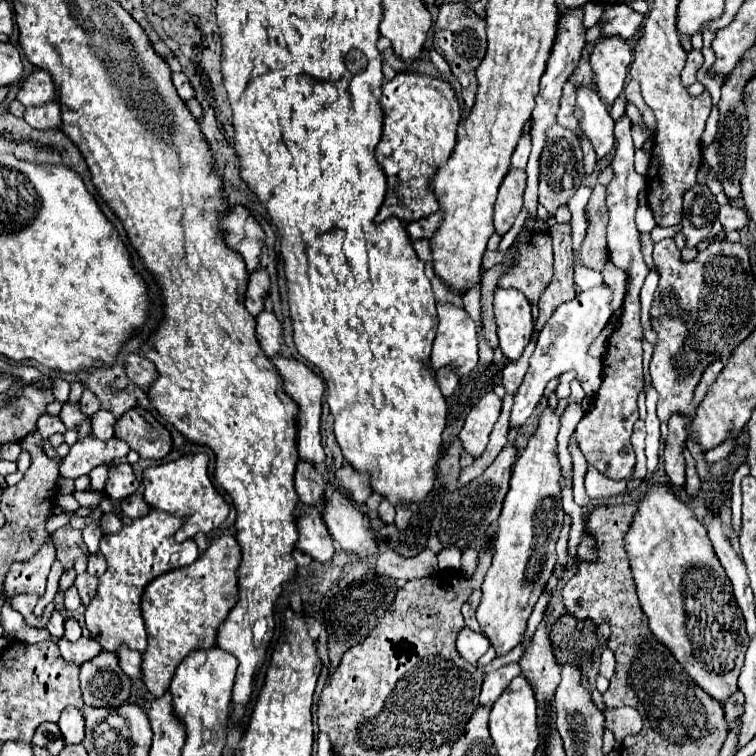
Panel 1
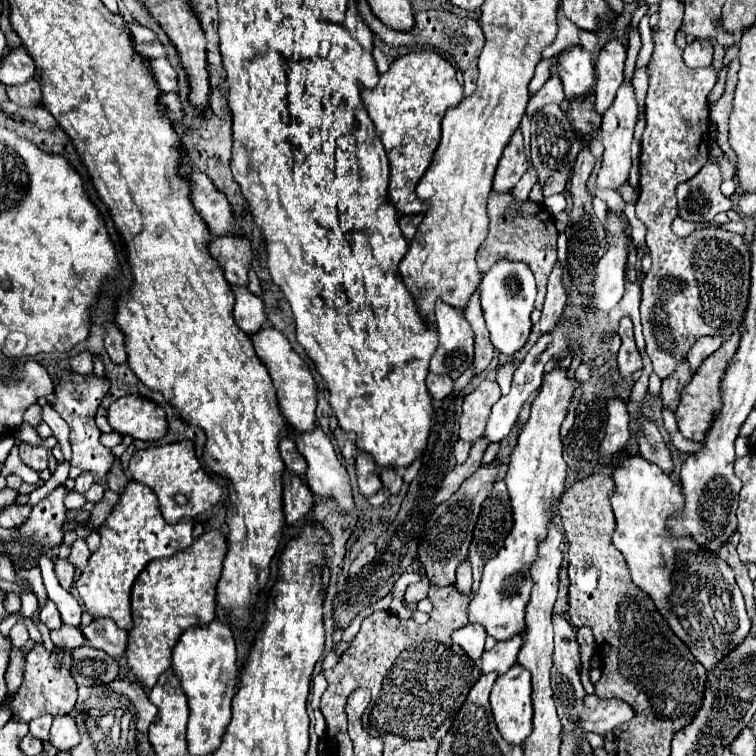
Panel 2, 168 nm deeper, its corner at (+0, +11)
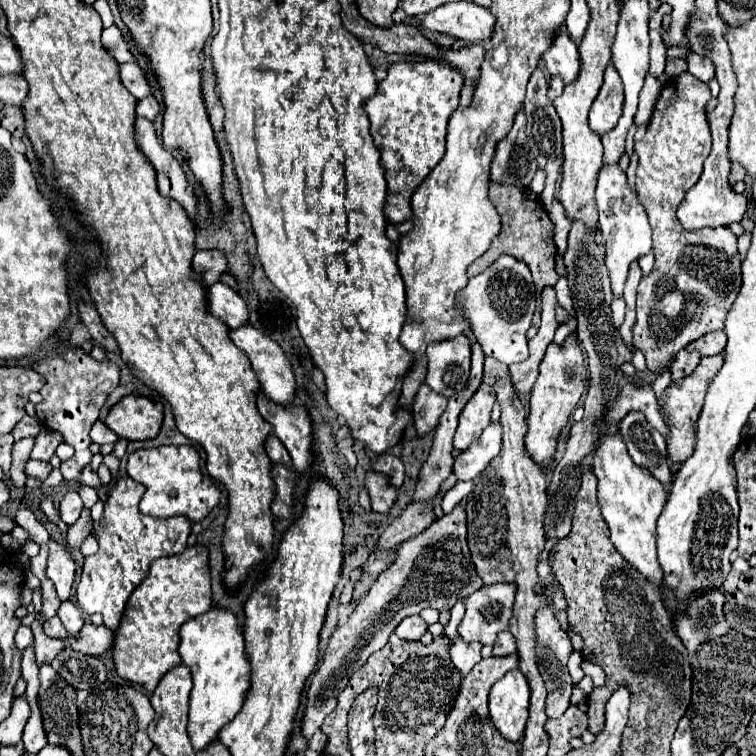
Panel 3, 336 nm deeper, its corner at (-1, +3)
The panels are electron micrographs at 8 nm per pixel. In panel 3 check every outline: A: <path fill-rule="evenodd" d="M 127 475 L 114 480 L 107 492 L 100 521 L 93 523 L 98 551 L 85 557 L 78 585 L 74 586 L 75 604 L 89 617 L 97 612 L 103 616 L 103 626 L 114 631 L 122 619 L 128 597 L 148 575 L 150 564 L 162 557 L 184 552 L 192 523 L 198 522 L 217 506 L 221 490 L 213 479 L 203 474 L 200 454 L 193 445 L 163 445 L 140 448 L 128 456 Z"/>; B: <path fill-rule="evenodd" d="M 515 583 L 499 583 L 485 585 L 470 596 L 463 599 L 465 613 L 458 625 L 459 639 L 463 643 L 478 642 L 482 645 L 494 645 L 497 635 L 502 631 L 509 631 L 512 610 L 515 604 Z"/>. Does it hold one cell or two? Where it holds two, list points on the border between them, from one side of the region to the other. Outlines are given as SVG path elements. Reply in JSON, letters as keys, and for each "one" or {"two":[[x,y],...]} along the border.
{"A":{"two":[[126,475],[144,488],[137,504],[140,511],[158,517],[181,514],[192,522]]},"B":"one"}

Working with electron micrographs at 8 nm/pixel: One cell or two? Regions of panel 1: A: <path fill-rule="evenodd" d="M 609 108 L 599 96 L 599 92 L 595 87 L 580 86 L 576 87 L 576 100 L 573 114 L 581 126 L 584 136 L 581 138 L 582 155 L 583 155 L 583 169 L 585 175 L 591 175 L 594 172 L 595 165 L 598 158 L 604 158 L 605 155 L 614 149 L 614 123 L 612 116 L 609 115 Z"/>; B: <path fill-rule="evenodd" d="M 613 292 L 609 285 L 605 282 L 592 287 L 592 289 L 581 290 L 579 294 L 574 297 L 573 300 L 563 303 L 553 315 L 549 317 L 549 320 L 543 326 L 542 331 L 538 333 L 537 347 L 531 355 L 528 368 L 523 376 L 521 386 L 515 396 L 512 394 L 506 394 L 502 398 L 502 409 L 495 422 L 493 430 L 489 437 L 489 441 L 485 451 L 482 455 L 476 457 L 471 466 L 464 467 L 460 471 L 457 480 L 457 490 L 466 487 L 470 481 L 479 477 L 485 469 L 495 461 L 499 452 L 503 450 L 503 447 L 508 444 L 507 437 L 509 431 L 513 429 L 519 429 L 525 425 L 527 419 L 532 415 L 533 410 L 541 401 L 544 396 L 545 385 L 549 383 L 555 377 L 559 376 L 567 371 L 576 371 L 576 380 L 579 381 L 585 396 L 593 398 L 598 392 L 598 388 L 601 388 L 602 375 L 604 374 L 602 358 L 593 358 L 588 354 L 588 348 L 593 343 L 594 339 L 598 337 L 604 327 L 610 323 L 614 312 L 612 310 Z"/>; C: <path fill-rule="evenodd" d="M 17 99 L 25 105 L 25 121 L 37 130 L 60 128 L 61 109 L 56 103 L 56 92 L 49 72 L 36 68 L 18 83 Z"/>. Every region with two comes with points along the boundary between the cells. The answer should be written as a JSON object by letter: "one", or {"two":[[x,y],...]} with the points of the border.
{"A":{"two":[[584,136],[592,145],[597,158]]},"B":{"two":[[514,396],[508,417],[508,431]]},"C":{"two":[[54,101],[48,100],[39,105],[25,107]]}}

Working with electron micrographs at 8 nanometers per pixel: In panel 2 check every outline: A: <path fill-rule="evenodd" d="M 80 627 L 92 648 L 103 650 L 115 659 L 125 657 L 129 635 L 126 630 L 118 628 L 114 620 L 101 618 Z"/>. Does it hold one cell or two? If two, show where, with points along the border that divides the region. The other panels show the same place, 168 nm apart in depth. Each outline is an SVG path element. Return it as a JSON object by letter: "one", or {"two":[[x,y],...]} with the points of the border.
{"A":"one"}

